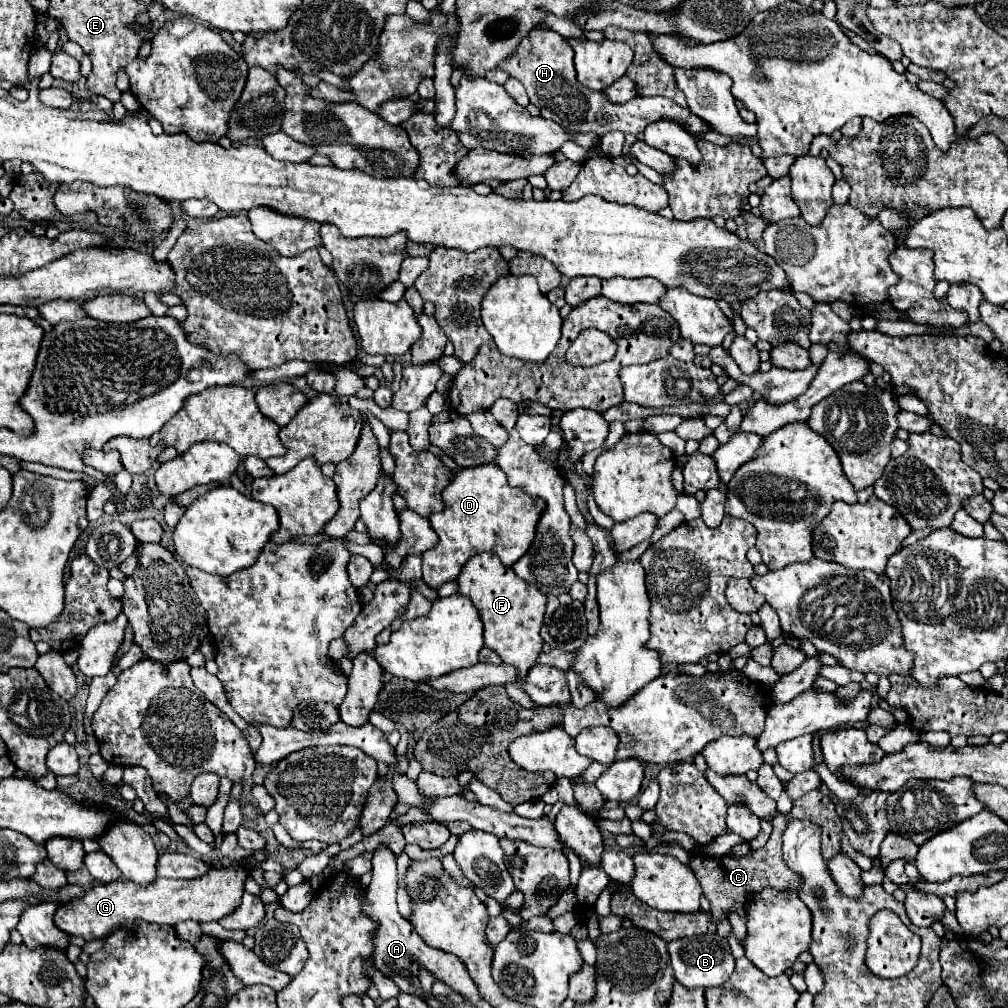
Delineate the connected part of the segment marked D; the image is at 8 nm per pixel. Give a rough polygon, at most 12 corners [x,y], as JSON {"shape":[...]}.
{"shape":[[498,465],[460,469],[428,517],[432,589],[482,551],[506,567],[528,551],[542,499]]}

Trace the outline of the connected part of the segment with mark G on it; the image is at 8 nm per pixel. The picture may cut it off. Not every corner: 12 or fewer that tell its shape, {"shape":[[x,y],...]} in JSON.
{"shape":[[248,867],[192,881],[96,885],[54,915],[86,941],[144,919],[220,921],[244,893]]}

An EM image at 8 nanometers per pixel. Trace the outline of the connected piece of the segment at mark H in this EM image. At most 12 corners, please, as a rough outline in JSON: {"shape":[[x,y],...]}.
{"shape":[[530,31],[500,69],[524,83],[540,117],[570,131],[640,135],[660,119],[712,131],[666,97],[624,105],[574,75],[572,47]]}

